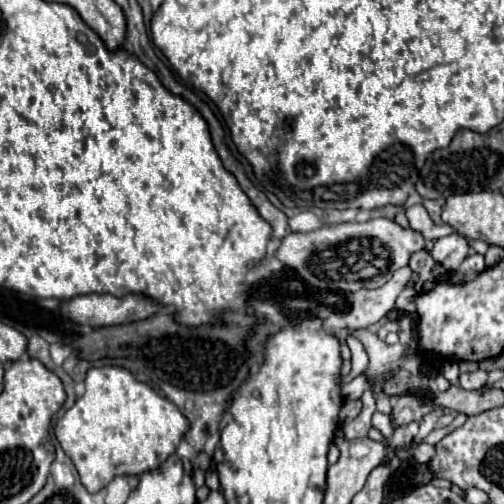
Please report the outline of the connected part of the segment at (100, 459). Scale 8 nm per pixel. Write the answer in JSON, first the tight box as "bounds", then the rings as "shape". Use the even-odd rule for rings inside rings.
{"bounds":[54,367,190,493],"shape":[[[92,367],[84,383],[86,393],[56,421],[54,435],[72,459],[86,491],[96,493],[118,475],[134,477],[160,469],[176,453],[190,423],[174,403],[118,367]]]}

